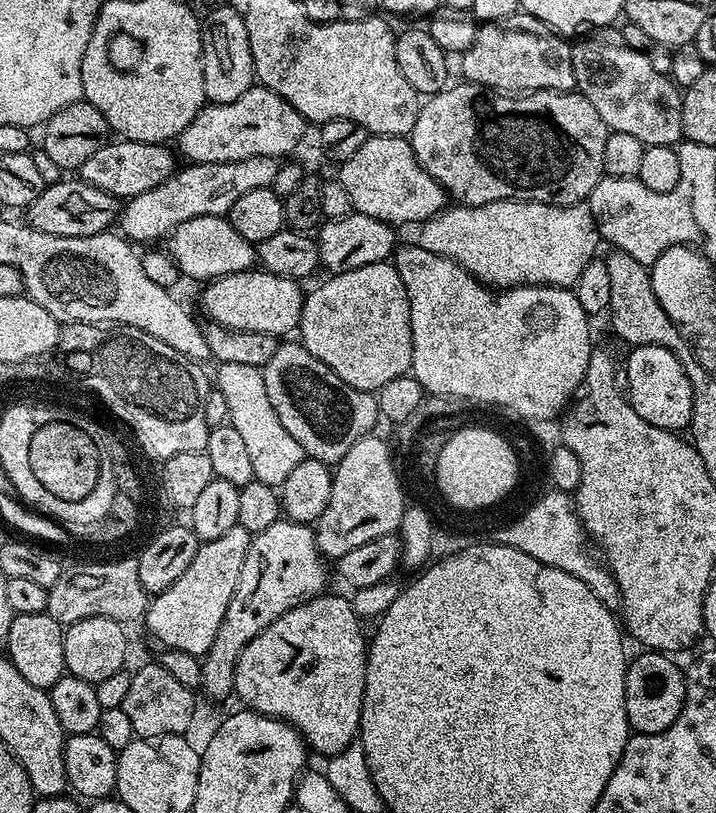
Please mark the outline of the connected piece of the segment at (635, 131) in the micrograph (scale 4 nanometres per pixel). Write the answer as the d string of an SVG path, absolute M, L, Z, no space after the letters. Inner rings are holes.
M612 26L580 39L572 44L576 88L598 110L598 118L611 131L630 134L646 146L679 145L684 136L684 97L667 75L654 70L648 53L626 46L620 31Z

